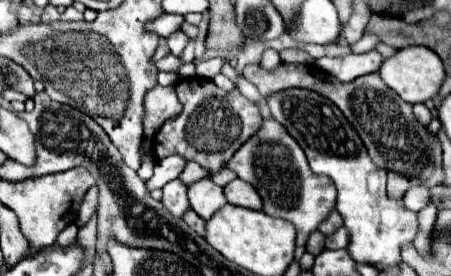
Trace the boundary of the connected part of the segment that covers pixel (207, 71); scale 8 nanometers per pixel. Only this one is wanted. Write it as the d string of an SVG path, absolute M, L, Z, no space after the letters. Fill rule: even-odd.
M211 58L211 60L205 60L201 64L197 64L197 74L203 76L203 78L213 78L221 72L223 68L223 58Z

